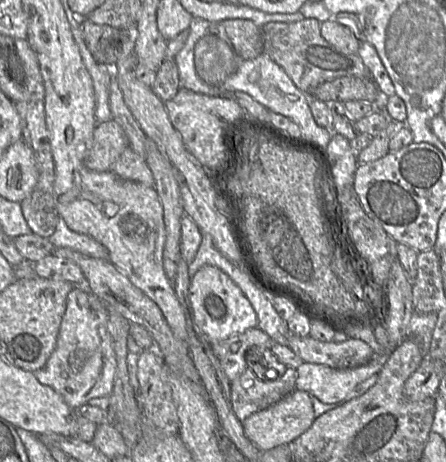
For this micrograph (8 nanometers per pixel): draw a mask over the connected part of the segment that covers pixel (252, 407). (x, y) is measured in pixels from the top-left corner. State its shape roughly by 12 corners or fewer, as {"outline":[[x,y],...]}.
{"outline":[[288,367],[273,381],[246,369],[231,383],[233,411],[242,423],[295,390]]}

